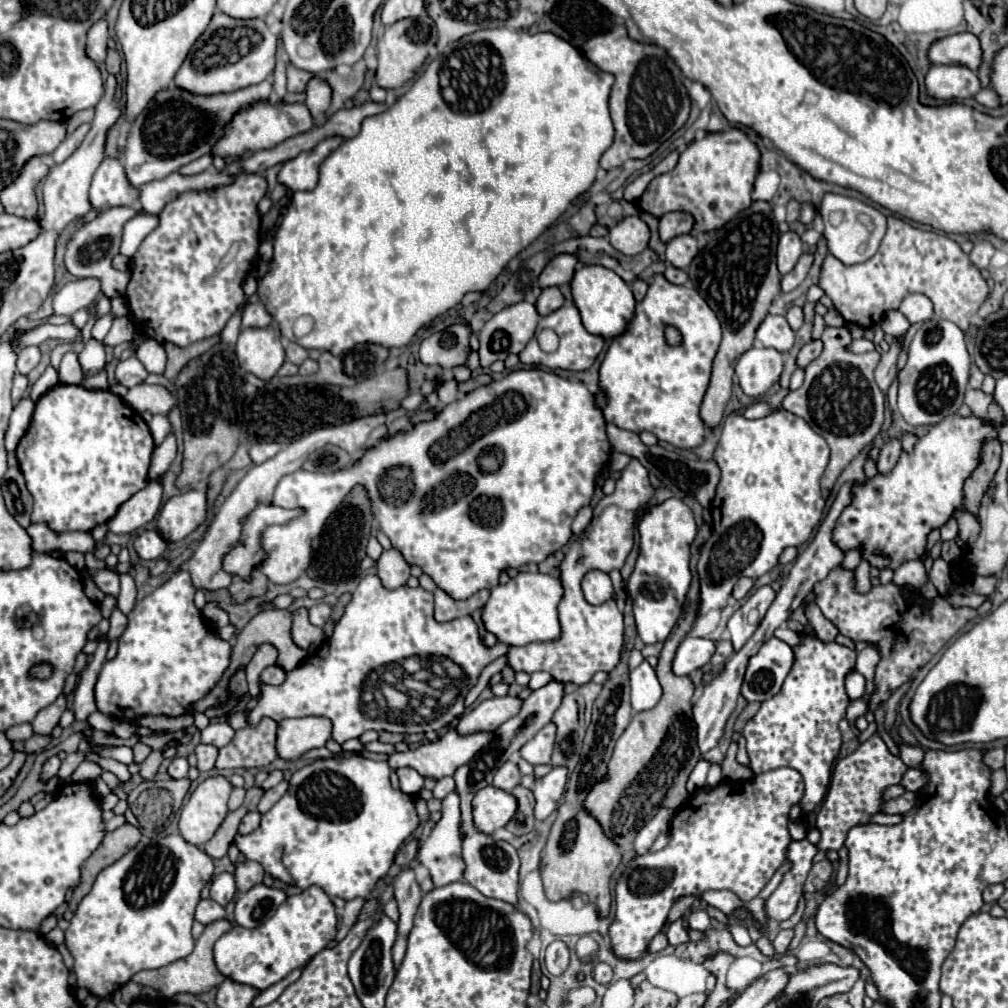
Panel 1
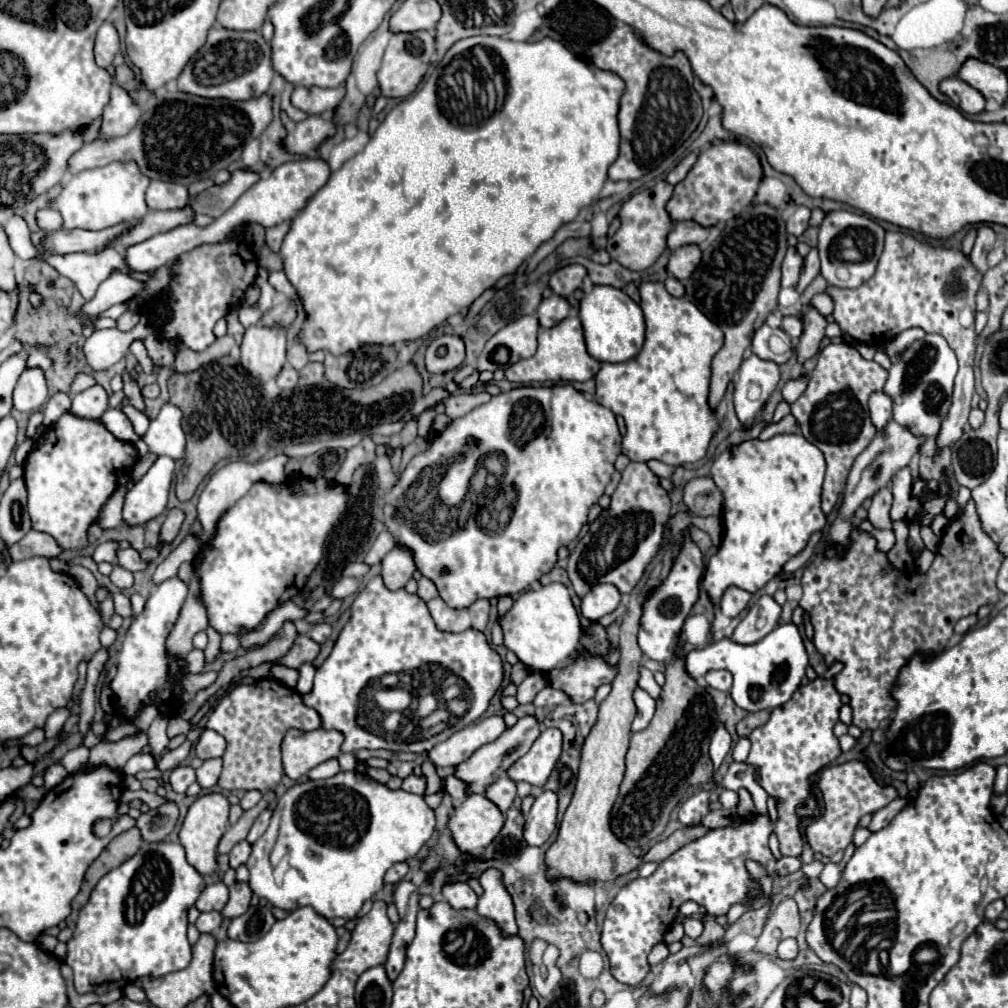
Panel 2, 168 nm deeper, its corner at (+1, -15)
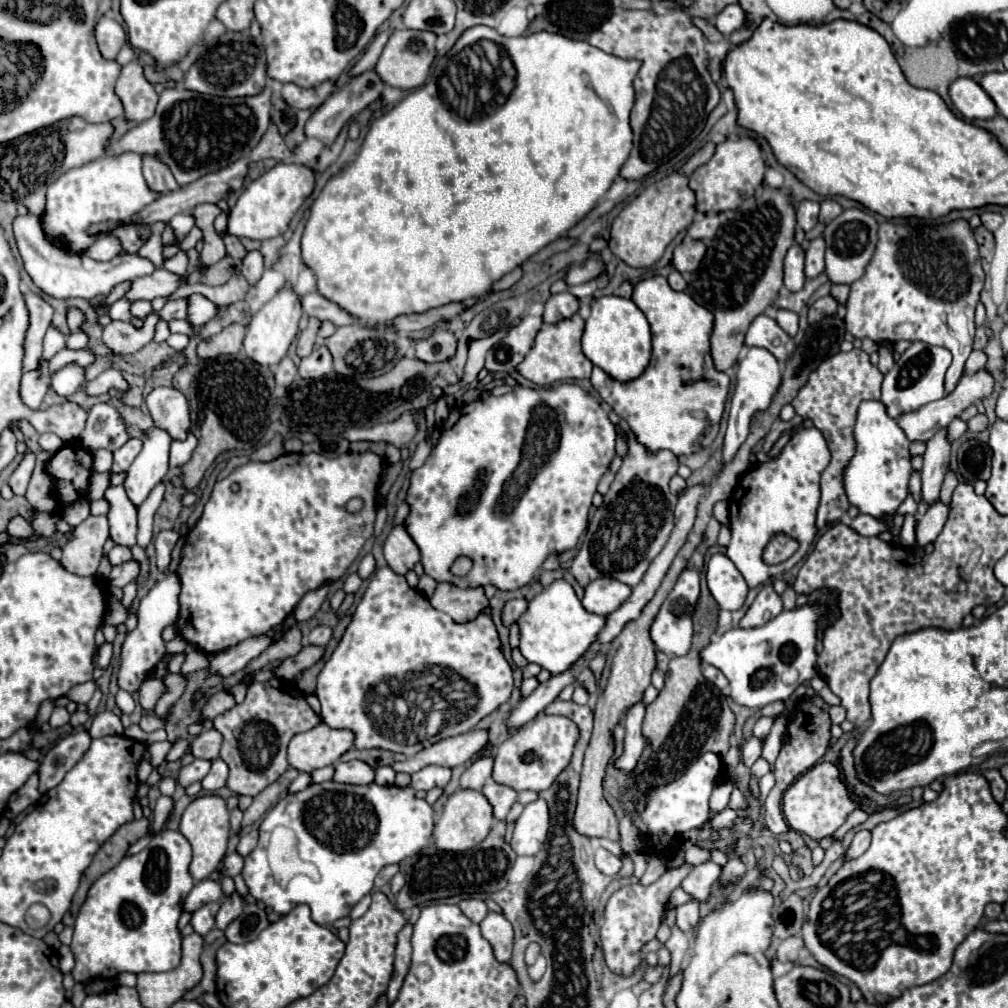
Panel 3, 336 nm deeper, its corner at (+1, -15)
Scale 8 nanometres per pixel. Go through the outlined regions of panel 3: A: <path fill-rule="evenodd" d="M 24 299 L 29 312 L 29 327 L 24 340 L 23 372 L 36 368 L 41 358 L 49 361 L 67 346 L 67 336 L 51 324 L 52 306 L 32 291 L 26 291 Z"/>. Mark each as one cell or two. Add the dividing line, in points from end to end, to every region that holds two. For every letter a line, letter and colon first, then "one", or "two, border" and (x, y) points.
A: two, border (50, 323), (42, 339), (43, 357)

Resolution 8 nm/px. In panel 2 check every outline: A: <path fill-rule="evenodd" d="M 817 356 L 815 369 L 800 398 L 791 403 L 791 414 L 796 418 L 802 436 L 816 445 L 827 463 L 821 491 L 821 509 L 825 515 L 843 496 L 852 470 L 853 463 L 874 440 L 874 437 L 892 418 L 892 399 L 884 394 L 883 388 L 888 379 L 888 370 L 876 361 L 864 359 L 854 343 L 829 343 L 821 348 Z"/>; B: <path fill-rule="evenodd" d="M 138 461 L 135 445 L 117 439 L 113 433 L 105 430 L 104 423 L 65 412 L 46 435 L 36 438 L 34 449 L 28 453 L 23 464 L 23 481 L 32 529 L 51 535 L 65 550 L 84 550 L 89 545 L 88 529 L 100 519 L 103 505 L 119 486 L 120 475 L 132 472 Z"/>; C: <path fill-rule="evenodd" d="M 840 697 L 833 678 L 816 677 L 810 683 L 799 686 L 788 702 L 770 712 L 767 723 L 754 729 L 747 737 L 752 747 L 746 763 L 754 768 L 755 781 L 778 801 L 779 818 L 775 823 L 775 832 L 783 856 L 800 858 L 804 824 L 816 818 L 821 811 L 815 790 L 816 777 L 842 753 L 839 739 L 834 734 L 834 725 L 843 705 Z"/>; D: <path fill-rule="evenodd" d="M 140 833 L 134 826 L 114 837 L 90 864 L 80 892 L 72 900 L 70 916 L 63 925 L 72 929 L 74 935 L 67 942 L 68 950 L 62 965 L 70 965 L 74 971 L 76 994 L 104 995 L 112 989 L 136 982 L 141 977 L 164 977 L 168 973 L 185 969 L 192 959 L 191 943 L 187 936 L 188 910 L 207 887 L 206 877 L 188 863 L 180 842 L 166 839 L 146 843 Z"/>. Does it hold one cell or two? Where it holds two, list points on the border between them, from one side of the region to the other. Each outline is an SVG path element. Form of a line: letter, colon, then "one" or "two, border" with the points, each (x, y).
A: two, border (882, 390), (874, 391), (868, 397), (867, 403), (868, 416), (879, 431)
B: one
C: one
D: two, border (143, 842), (132, 856), (112, 868), (93, 887), (77, 915), (73, 929)

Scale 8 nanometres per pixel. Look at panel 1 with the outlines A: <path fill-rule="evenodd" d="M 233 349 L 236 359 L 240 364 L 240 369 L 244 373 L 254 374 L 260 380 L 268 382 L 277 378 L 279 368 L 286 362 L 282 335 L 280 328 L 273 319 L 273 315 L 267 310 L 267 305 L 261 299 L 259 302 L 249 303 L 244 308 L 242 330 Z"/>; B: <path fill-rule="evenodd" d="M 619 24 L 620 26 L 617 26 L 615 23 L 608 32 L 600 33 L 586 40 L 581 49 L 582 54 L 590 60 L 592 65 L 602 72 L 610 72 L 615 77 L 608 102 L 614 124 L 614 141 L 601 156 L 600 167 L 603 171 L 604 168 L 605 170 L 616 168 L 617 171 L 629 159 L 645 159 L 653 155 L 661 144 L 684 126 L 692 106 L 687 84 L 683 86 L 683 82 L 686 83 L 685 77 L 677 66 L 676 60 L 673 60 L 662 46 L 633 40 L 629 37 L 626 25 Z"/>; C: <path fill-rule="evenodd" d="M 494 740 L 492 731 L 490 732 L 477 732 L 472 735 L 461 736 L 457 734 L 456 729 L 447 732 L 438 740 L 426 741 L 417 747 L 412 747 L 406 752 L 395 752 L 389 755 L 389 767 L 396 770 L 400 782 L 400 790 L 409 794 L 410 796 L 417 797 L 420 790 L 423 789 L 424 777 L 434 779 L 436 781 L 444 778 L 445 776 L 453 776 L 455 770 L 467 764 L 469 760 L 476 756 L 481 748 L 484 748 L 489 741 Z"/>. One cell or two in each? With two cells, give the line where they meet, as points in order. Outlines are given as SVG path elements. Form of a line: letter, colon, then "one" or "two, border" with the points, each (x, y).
A: two, border (274, 322), (264, 327), (248, 326), (242, 328)
B: one
C: two, border (396, 770), (399, 767), (409, 766), (424, 776)

